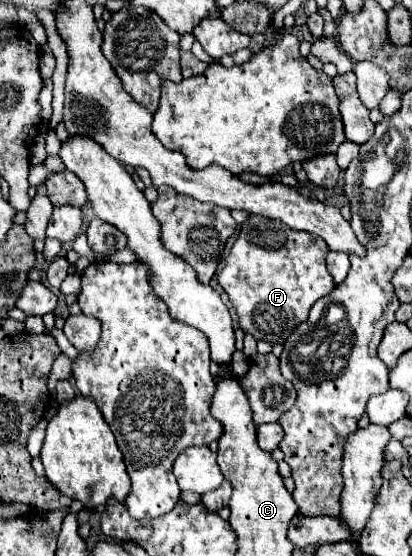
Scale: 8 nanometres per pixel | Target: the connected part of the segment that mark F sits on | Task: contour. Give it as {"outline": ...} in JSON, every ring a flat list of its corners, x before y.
{"outline":[[250,215,240,225,226,265,218,273,218,283,234,305,244,333,272,345,284,343,294,327,308,319,310,307,336,287,326,269,326,253,324,239,294,231,282,221]]}

